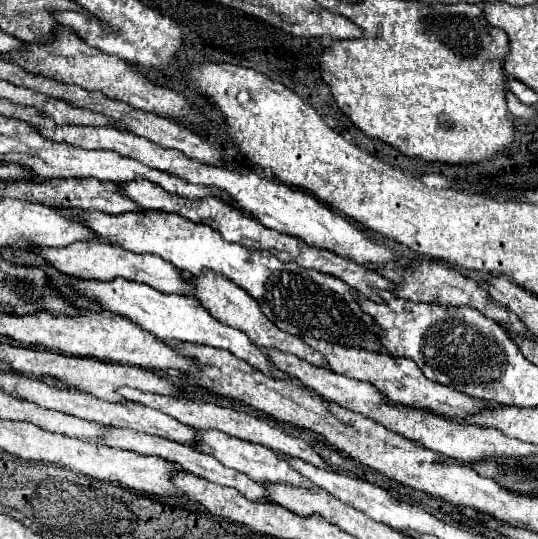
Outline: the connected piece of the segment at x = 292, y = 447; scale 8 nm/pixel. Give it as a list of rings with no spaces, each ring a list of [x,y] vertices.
[[[121,387],[117,393],[121,397],[125,397],[125,399],[129,399],[129,401],[137,401],[137,403],[143,403],[147,407],[153,407],[157,411],[163,411],[165,415],[181,421],[183,425],[189,425],[189,427],[195,427],[195,429],[217,429],[217,431],[223,431],[223,433],[227,433],[231,437],[245,439],[249,443],[259,443],[259,445],[265,445],[265,447],[269,447],[273,451],[279,449],[281,453],[287,453],[287,455],[305,459],[307,463],[311,463],[315,467],[327,467],[327,463],[303,439],[295,439],[295,437],[279,431],[277,427],[267,425],[263,419],[257,419],[257,417],[245,415],[245,413],[239,413],[235,409],[225,409],[225,407],[219,407],[215,403],[203,403],[203,401],[197,401],[197,399],[179,399],[179,397],[173,397],[173,395],[145,393],[145,391],[139,391],[139,389],[129,389],[129,387]]]

